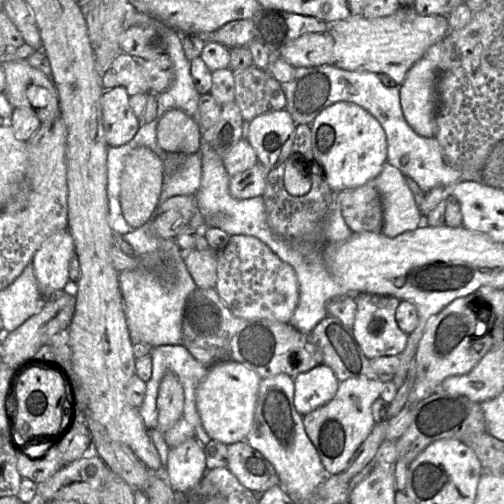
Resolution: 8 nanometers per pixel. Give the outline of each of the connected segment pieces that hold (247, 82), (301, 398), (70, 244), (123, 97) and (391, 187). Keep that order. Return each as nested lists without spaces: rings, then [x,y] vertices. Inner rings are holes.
[[[255,65],[233,71],[235,102],[244,121],[286,108],[286,95],[282,84],[268,69]]]
[[[318,365],[294,377],[293,402],[296,410],[306,415],[331,401],[339,388],[333,370]]]
[[[68,229],[50,235],[36,251],[31,264],[44,298],[64,290],[70,281],[69,265],[74,255],[74,240]]]
[[[122,86],[108,89],[101,96],[102,123],[108,147],[126,144],[140,128],[139,118],[132,110],[129,98]]]
[[[387,162],[375,182],[383,205],[381,233],[394,238],[418,228],[421,212],[407,185],[406,176]]]

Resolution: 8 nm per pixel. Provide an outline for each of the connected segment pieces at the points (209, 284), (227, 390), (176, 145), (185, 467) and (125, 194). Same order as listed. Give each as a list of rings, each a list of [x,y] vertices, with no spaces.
[[[190,250],[184,253],[184,260],[198,288],[215,289],[217,282],[217,260],[213,250]]]
[[[237,362],[219,363],[209,368],[196,392],[196,407],[202,426],[210,439],[230,445],[245,441],[250,432],[262,378]]]
[[[171,109],[158,122],[157,141],[166,152],[192,154],[200,149],[201,129],[184,111]]]
[[[190,438],[170,448],[164,468],[166,479],[177,494],[189,492],[207,471],[203,445]]]
[[[140,146],[127,155],[121,177],[120,201],[125,220],[134,229],[142,227],[154,217],[155,211],[159,206],[163,181],[163,161],[150,148]]]

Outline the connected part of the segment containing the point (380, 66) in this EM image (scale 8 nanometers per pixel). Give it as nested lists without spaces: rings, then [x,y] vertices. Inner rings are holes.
[[[400,7],[394,13],[365,18],[362,14],[337,21],[329,26],[334,40],[334,66],[349,71],[387,74],[401,85],[409,69],[433,44],[442,41],[450,32],[448,15],[420,15],[412,7]]]

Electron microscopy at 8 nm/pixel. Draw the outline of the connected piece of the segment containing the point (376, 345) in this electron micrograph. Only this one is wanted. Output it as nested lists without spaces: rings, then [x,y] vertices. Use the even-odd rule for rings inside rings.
[[[368,293],[354,295],[357,304],[353,334],[368,359],[381,356],[399,356],[406,347],[408,335],[398,326],[395,313],[401,300],[393,296]]]

